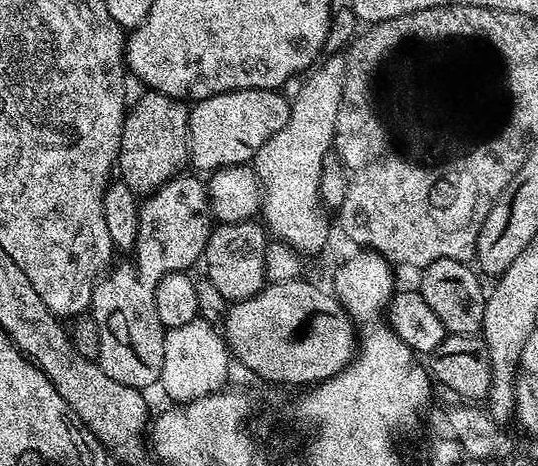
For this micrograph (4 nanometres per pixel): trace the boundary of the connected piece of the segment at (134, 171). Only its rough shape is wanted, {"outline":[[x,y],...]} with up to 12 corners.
{"outline":[[187,101],[129,105],[116,172],[139,197],[187,167]]}

